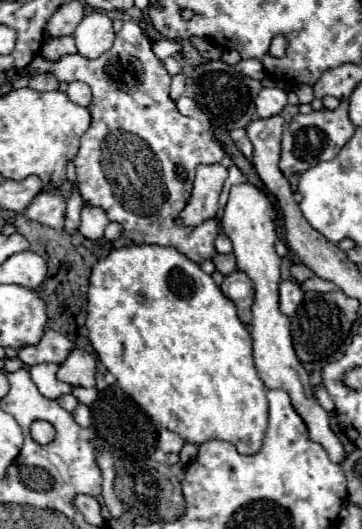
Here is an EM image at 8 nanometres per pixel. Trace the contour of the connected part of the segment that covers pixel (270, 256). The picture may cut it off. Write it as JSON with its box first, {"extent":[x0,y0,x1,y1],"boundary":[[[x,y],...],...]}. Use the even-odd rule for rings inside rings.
{"extent":[222,184,346,464],"boundary":[[[238,184],[232,186],[228,202],[224,206],[222,214],[222,230],[230,238],[234,246],[234,256],[238,262],[238,268],[242,268],[250,280],[254,282],[254,304],[252,304],[252,346],[254,346],[254,364],[258,368],[260,378],[264,384],[272,390],[284,390],[290,396],[290,402],[298,416],[304,420],[308,428],[308,438],[312,442],[322,444],[328,458],[338,464],[346,452],[336,438],[336,434],[330,430],[328,414],[326,410],[314,400],[312,396],[312,384],[308,378],[308,372],[304,370],[302,362],[298,360],[292,338],[290,338],[290,320],[282,316],[278,308],[278,284],[280,284],[280,256],[274,250],[276,242],[276,230],[274,222],[276,212],[270,204],[270,200],[250,184]]]}

